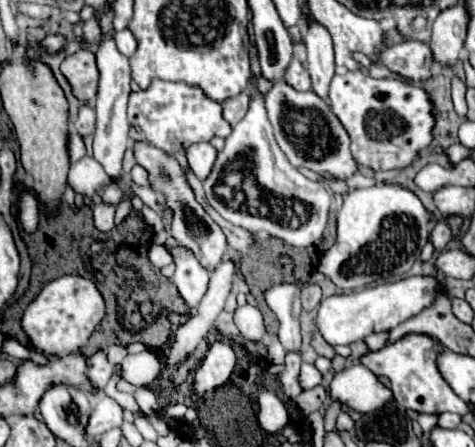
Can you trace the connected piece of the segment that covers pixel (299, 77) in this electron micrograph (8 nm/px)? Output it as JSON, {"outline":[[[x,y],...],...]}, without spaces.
{"outline":[[[292,59],[290,67],[286,69],[286,83],[290,83],[296,91],[310,91],[310,75],[298,59]]]}

